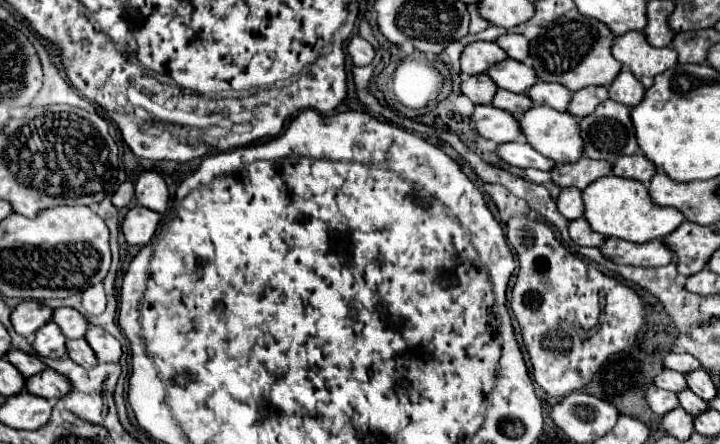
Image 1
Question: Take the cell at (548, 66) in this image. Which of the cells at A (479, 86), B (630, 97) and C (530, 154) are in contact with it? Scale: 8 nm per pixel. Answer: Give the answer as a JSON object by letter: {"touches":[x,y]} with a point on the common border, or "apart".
{"A":"apart","B":{"touches":[615,77]},"C":"apart"}

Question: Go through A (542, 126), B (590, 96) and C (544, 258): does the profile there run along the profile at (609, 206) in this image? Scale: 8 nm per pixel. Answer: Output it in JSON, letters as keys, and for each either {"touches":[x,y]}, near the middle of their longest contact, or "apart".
{"A":"apart","B":"apart","C":"apart"}

